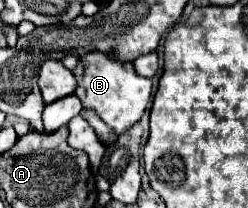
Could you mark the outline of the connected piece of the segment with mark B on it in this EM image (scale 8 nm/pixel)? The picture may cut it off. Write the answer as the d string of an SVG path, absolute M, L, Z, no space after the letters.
M84 54L74 68L74 74L78 78L76 96L80 98L82 106L86 110L94 110L116 134L124 134L128 128L132 128L136 122L140 122L152 90L152 80L138 78L134 74L134 66L126 62L114 62L106 58L104 54Z

